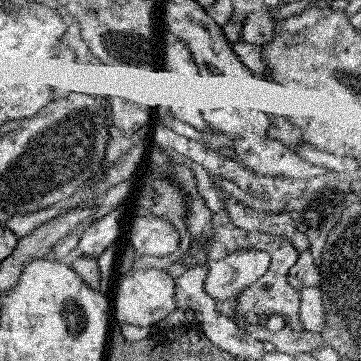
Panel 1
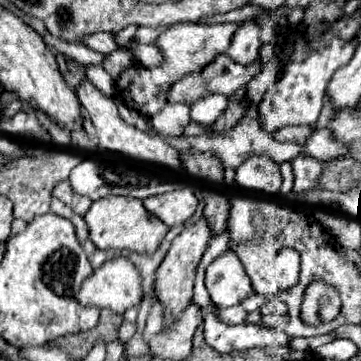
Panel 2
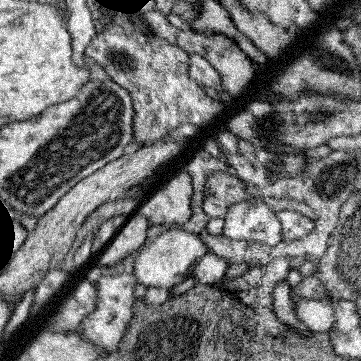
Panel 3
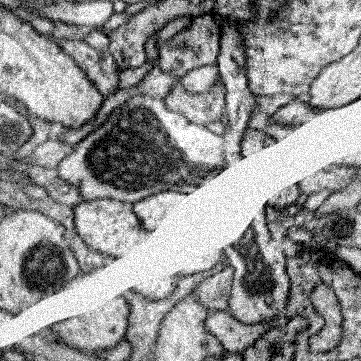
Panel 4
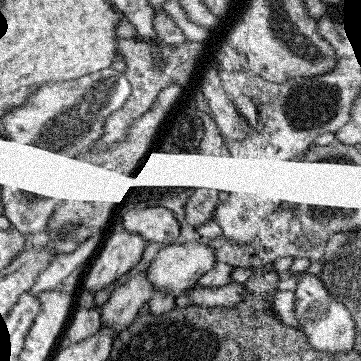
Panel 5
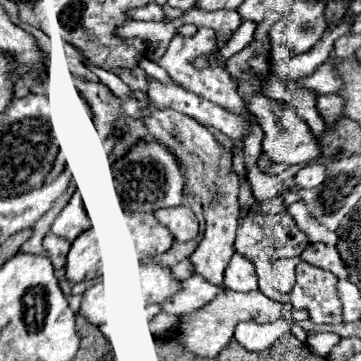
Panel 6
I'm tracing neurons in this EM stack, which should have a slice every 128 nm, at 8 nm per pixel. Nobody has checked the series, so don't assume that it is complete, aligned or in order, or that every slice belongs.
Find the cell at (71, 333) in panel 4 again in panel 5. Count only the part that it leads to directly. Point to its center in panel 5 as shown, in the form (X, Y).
(179, 267)

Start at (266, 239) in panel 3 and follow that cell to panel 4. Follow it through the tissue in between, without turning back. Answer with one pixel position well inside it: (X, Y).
(235, 337)

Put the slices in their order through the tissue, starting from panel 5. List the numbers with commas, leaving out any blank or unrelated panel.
5, 3, 1, 6, 2, 4

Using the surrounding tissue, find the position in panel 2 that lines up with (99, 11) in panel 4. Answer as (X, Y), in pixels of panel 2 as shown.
(92, 36)

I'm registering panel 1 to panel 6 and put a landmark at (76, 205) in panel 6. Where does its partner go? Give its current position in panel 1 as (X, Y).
(103, 212)

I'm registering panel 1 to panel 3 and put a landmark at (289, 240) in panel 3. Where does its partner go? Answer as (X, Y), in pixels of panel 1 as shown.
(275, 267)

